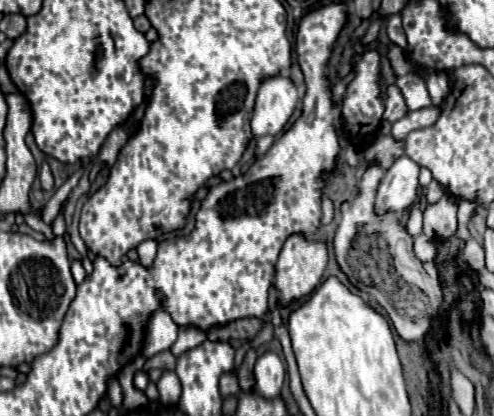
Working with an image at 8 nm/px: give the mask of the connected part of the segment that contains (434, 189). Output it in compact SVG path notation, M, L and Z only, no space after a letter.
M435 179L431 181L429 186L427 187L426 192L426 201L427 204L433 204L433 202L437 202L439 198L444 194L443 187L439 182L437 182Z

